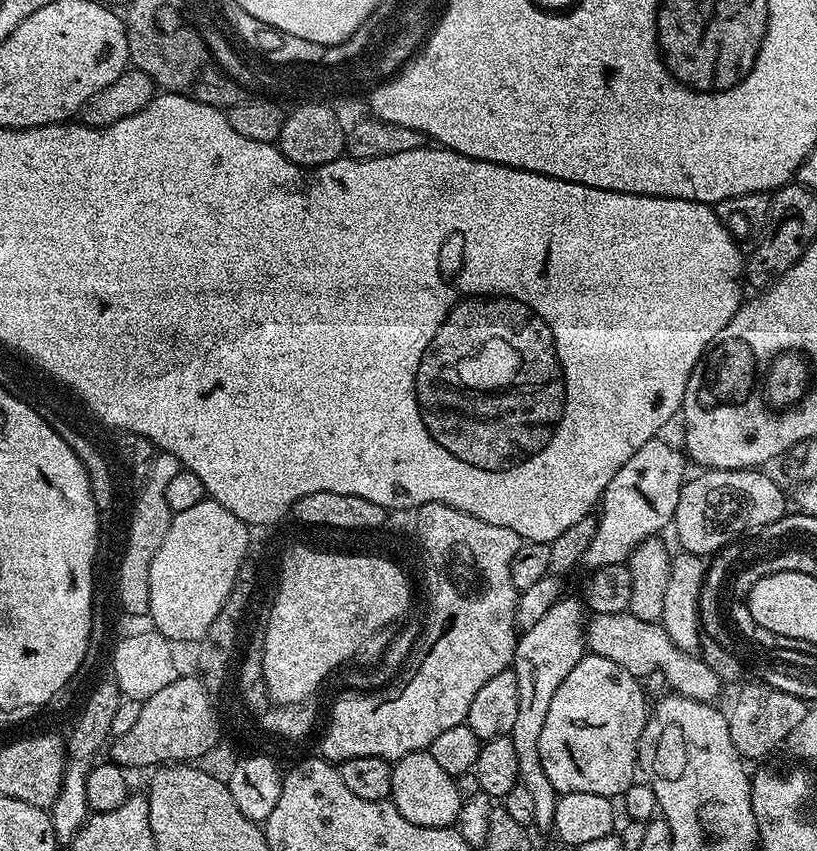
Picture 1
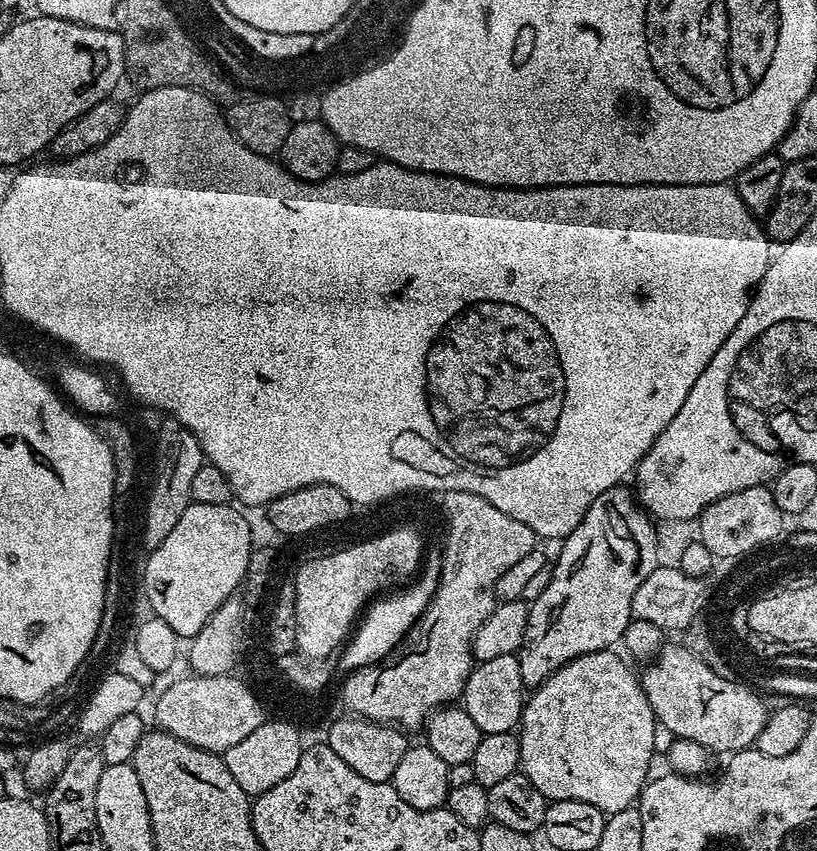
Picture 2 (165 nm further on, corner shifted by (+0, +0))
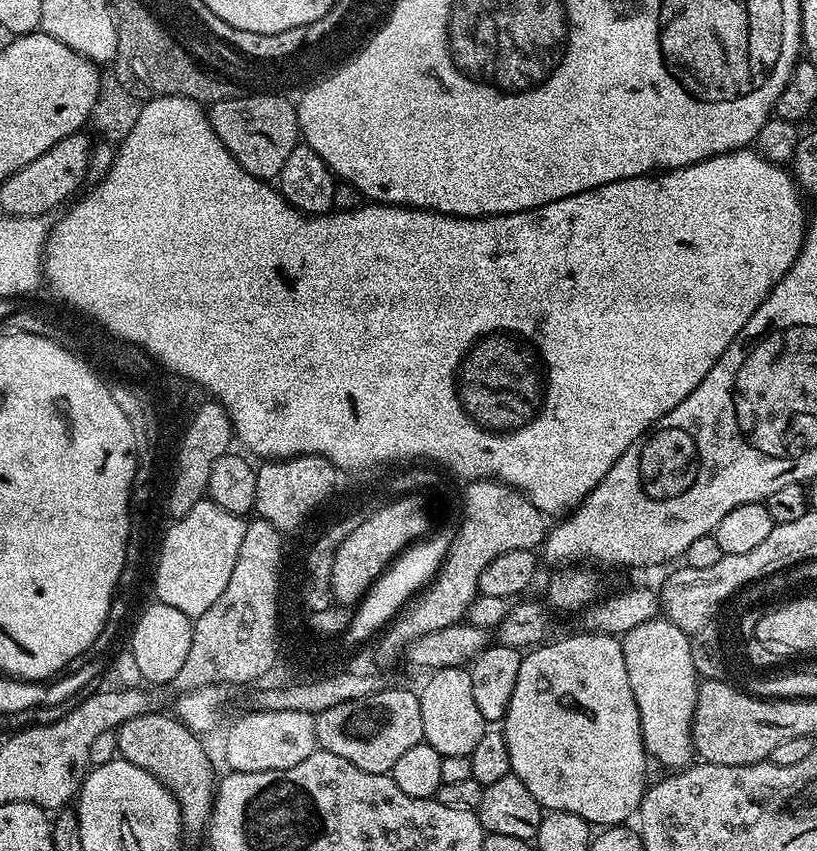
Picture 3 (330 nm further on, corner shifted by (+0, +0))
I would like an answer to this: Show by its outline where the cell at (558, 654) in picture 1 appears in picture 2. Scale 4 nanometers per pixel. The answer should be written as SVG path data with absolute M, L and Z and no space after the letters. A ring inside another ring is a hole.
M628 486L611 488L594 498L582 522L578 522L576 529L564 537L559 545L560 553L556 556L556 564L551 565L552 573L546 590L531 601L526 634L518 653L525 689L534 690L562 666L582 654L594 654L619 645L623 641L624 631L633 621L630 602L634 600L634 590L638 590L638 586L642 586L642 582L646 582L646 578L650 578L658 566L658 528L653 517L638 503L633 489L624 487Z

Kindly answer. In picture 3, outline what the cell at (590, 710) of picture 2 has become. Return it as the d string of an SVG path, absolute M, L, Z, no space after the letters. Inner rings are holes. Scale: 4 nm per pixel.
M581 631L580 636L568 636L565 640L545 642L533 647L520 661L518 682L514 682L514 694L510 694L510 706L502 721L502 731L506 738L506 750L510 750L511 775L518 777L534 794L540 807L548 812L569 812L578 814L593 826L623 825L640 811L640 803L644 793L650 787L648 780L648 764L650 757L644 748L644 739L638 718L638 706L634 702L634 690L630 690L630 677L626 674L626 658L622 654L622 643L614 636L601 636L594 632Z

